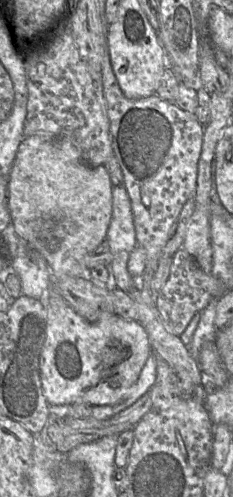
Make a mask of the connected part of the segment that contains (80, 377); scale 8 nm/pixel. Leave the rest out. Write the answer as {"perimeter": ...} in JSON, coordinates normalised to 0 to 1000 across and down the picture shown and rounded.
{"perimeter":[[[223,573],[197,598],[197,678],[172,712],[172,767],[210,815],[378,811],[395,817],[506,811],[588,767],[631,722],[652,712],[635,674],[588,644],[536,644],[494,630],[442,628],[408,648],[339,634]]]}

